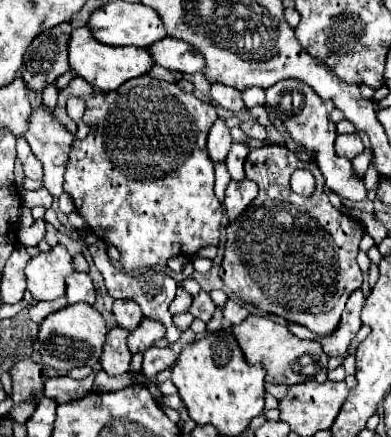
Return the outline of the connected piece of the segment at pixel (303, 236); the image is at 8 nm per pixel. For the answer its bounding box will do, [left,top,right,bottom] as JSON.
[220,145,364,333]

